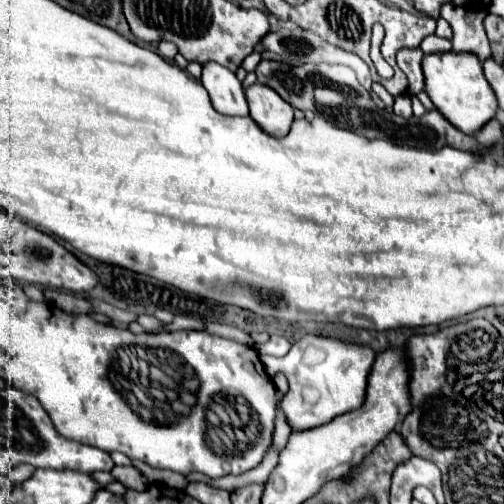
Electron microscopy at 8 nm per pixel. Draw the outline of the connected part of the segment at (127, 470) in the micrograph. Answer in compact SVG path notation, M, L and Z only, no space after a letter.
M115 465L111 473L115 480L121 482L127 488L144 491L149 486L148 480L133 466Z

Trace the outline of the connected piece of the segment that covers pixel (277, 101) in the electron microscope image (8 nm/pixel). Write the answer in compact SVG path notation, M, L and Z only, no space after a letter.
M254 84L248 88L250 118L270 136L284 138L294 122L294 108L288 106L274 90Z

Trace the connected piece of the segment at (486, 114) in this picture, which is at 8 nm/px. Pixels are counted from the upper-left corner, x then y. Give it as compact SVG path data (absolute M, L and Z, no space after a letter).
M442 52L442 54L426 54L422 60L424 72L424 90L436 110L460 132L466 136L474 136L488 120L494 118L498 102L484 78L482 62L474 54L456 54L456 52Z

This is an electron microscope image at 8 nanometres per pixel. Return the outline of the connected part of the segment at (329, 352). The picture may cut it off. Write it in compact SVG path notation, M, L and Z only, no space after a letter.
M306 334L296 344L292 344L288 356L270 358L268 362L274 364L270 368L282 370L290 382L290 390L284 394L280 404L290 420L290 426L294 430L306 430L322 426L324 422L330 422L348 410L356 410L366 398L366 384L374 356L376 352L362 344Z

